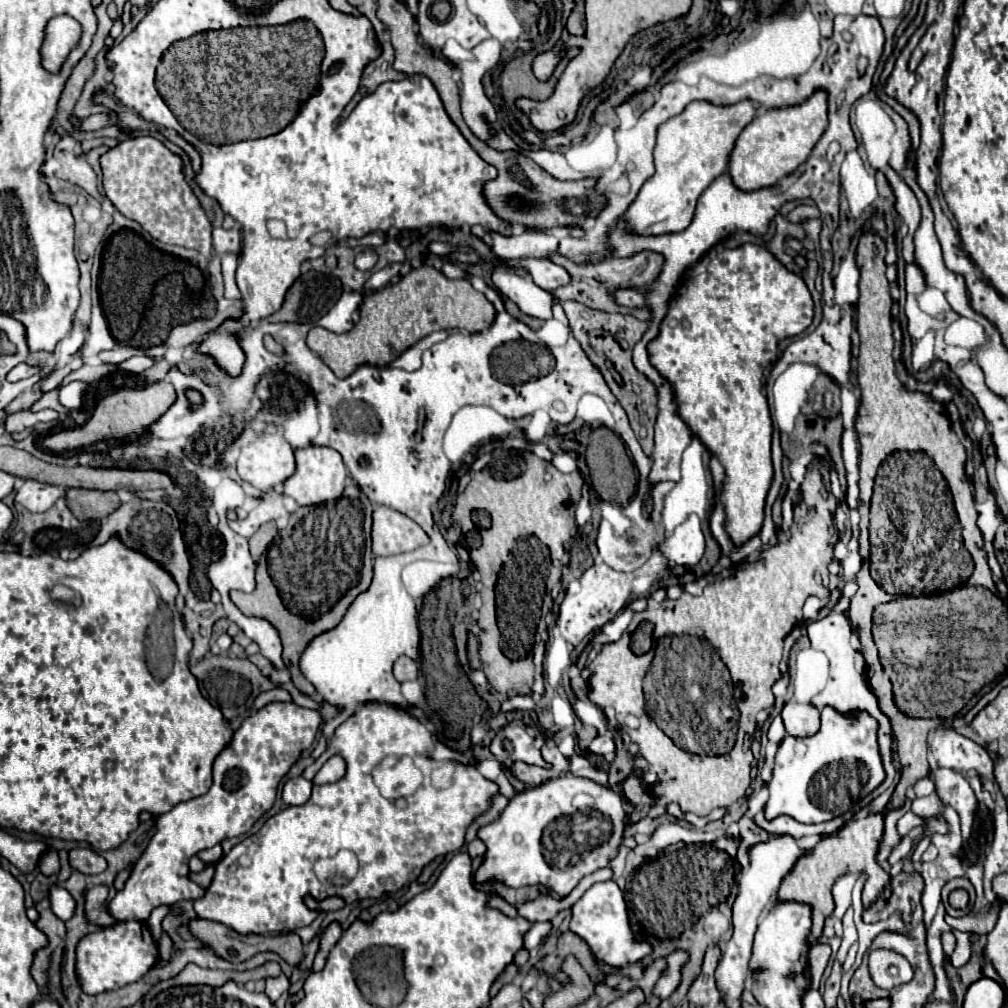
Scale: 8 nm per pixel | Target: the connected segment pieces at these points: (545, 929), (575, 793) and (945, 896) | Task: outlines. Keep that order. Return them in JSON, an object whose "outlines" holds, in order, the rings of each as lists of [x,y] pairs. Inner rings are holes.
{"outlines":[[[[533,923],[531,929],[525,933],[525,943],[523,943],[523,947],[525,947],[525,949],[539,947],[541,941],[547,937],[549,931],[551,931],[551,923]]],[[[565,773],[535,789],[517,793],[493,823],[479,829],[477,837],[487,845],[487,853],[483,865],[475,873],[475,881],[487,883],[495,879],[509,887],[543,883],[549,885],[559,895],[569,895],[585,875],[601,867],[607,867],[609,859],[617,853],[617,847],[621,845],[625,819],[627,813],[623,809],[623,803],[619,795],[615,795],[609,787],[601,787],[589,779],[581,779],[581,777],[573,777],[571,773]]],[[[958,877],[951,881],[949,881],[943,887],[941,891],[942,901],[946,909],[946,913],[949,915],[954,915],[954,908],[952,908],[949,904],[949,894],[955,889],[965,889],[969,894],[969,902],[975,902],[975,890],[973,885],[970,883],[969,879],[966,877]]]]}

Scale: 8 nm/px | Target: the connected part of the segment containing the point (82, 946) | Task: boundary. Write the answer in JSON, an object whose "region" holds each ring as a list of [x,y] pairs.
{"region":[[[127,921],[103,927],[97,933],[85,935],[77,945],[77,977],[83,993],[97,995],[111,989],[121,989],[141,977],[159,961],[157,941],[153,939],[147,923]]]}

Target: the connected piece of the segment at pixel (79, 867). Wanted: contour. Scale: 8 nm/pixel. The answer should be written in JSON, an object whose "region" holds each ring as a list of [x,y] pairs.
{"region":[[[81,847],[69,851],[69,863],[71,863],[71,867],[75,871],[89,873],[89,875],[101,873],[107,867],[107,861],[97,851],[93,851],[93,849],[81,849]]]}

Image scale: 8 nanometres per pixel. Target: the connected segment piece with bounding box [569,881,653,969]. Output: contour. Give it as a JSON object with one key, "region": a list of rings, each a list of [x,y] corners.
{"region":[[[603,881],[595,883],[585,895],[573,905],[573,919],[571,919],[571,931],[579,935],[591,949],[595,961],[611,965],[615,969],[643,961],[653,953],[653,947],[649,941],[639,939],[635,929],[629,923],[627,903],[623,897],[623,891],[617,887],[615,881]]]}

